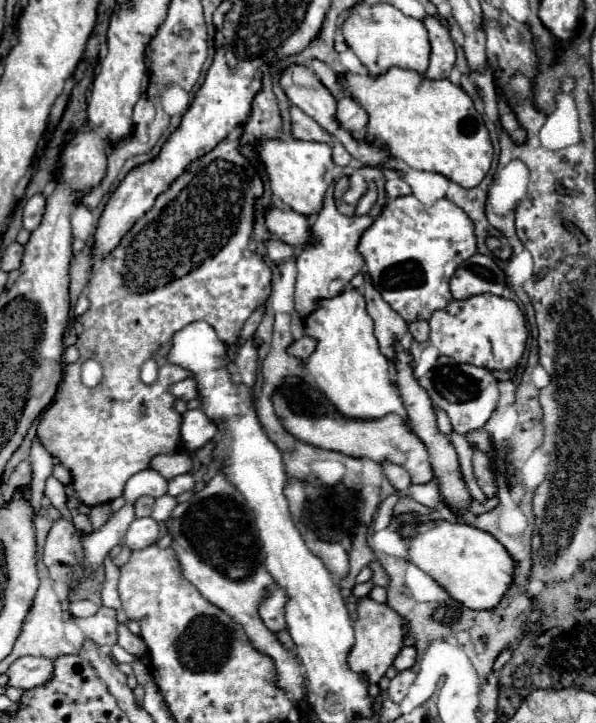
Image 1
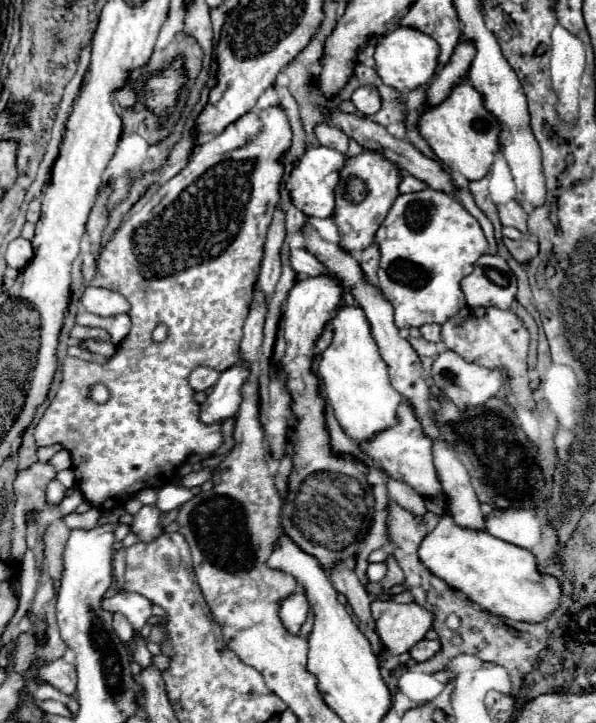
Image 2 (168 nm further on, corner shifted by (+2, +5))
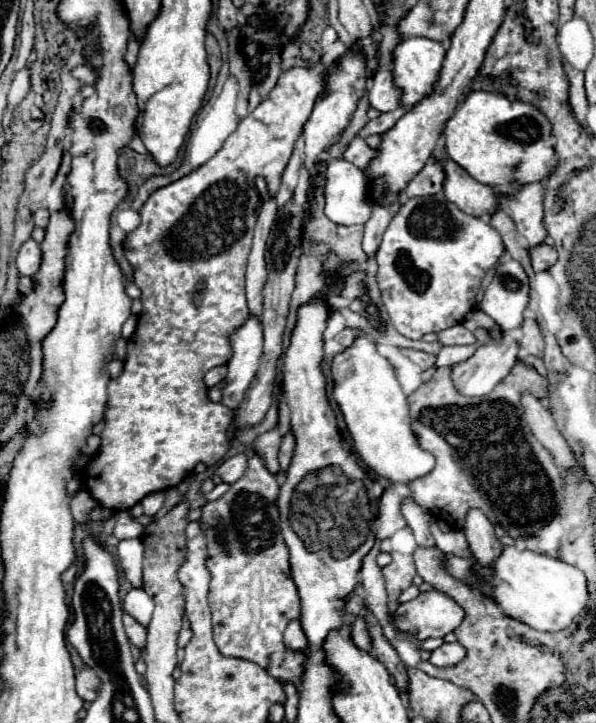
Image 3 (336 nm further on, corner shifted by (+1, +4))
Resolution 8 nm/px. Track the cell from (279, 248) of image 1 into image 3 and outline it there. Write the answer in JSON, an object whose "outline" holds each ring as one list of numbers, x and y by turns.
{"outline":[[355,271,355,273,349,275,349,277,343,277,343,279,341,279,339,295,345,297,345,299,349,299,349,301,365,295,365,289,361,287,363,281,365,281,365,273,361,273,361,271]]}

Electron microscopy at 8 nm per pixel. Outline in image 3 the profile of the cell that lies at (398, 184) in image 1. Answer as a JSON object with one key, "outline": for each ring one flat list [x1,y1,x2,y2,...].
{"outline":[[429,161,415,177,413,181,407,185,405,195,407,197,423,197,423,195,435,195,441,191,441,181,443,181,443,173,441,173,441,165,437,165,437,161]]}

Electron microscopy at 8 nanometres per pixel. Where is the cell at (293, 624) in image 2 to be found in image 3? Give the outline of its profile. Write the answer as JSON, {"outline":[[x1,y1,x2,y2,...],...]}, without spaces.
{"outline":[[291,619,289,621,289,625,285,629,285,645,289,649,297,649,297,651,307,649,307,637,303,633,303,627,301,627,299,619]]}

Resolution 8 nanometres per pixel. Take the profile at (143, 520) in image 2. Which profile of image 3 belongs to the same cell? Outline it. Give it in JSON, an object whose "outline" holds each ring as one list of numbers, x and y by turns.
{"outline":[[163,491,149,493,149,497,145,497,145,499,141,501,141,505,143,505,143,515,155,517,157,511,163,507,163,501,165,501,165,493,163,493]]}

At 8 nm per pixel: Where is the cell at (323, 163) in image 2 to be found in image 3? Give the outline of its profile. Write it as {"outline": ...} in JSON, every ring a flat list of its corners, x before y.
{"outline":[[345,159,327,161,325,215,339,225,359,225,371,215,373,201,367,197,369,181,363,169]]}

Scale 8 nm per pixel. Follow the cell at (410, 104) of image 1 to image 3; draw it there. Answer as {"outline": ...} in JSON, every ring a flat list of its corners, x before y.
{"outline":[[471,91,455,109,453,117,443,127,445,149,449,159,453,159,459,167,463,167,473,179,479,183,491,185,511,185,513,181,519,183,533,183,543,181,555,167,555,153,551,147,551,125,547,117,535,109,533,105,525,105,521,101,509,101,505,95,497,95,493,91]]}

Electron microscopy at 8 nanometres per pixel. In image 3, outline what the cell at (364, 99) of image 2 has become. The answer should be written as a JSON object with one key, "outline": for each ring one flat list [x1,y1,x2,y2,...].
{"outline":[[391,71,375,73,375,83,367,91,367,99,369,99,369,105,377,111,393,111,399,107,401,93,397,93,397,89,393,89]]}

